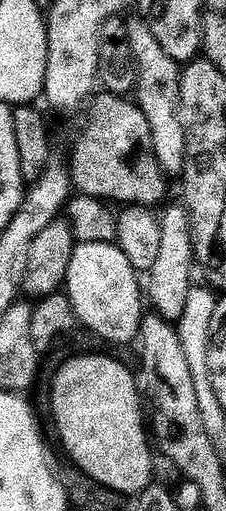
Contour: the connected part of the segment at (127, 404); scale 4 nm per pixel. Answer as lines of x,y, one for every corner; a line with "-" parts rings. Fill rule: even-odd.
91,352
88,356
71,356
55,372
51,380
51,416
55,419
55,432
67,451
67,456
88,476
115,492
137,494
152,483
152,445
145,427
145,412
139,409
141,392
136,377
119,360
111,356
98,356

